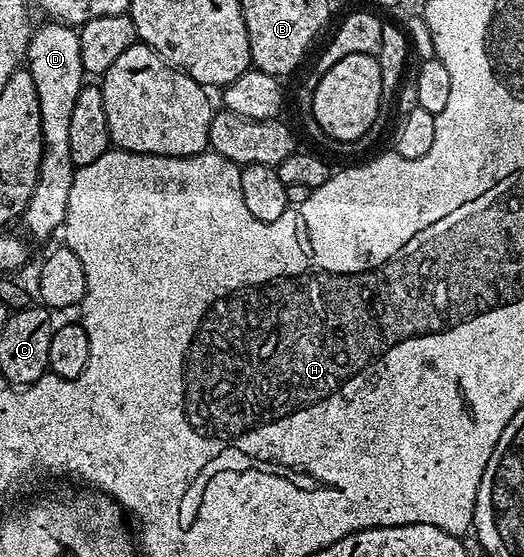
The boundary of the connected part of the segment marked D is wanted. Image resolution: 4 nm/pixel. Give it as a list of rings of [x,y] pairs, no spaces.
[[[61,22],[46,23],[50,24],[43,28],[35,27],[31,31],[25,58],[32,74],[32,82],[36,82],[36,94],[40,102],[42,161],[38,171],[38,184],[32,190],[32,198],[20,220],[21,223],[26,223],[27,230],[38,240],[48,239],[66,222],[68,194],[72,190],[72,178],[76,171],[72,154],[68,150],[68,133],[76,98],[88,76],[80,62],[78,28]]]

